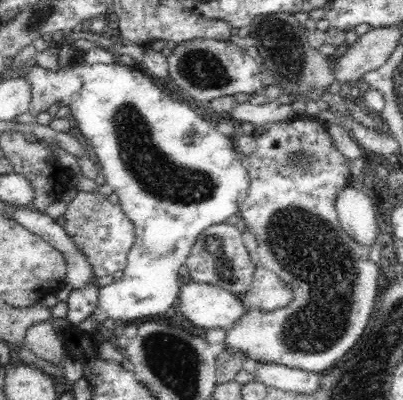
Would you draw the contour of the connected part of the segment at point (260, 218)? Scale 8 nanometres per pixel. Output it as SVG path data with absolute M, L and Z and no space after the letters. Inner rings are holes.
M295 114L292 119L284 120L283 122L256 126L252 136L256 142L253 153L248 155L242 154L243 166L247 169L250 178L247 198L243 201L243 204L240 205L241 215L243 215L242 220L245 221L247 230L249 230L257 241L259 266L272 271L280 280L289 284L291 288L294 289L294 296L293 300L291 300L285 308L278 308L274 311L251 309L243 313L243 316L240 316L239 320L236 320L235 324L232 324L226 330L226 340L222 346L229 349L229 351L233 351L233 353L241 352L246 358L255 360L255 362L260 364L282 364L282 366L286 366L287 368L295 368L321 374L334 368L335 364L339 364L339 360L355 346L355 342L359 342L359 338L361 338L363 330L367 328L367 322L369 322L369 318L371 318L371 314L373 314L375 300L378 300L379 264L370 260L369 254L371 249L369 249L369 247L359 245L355 239L347 235L347 232L345 232L340 224L336 210L337 192L339 192L343 186L347 186L347 184L351 183L349 176L350 161L337 149L333 138L331 138L331 134L329 134L329 129L323 116L299 117L298 114ZM297 152L302 152L302 154L304 154L304 160L308 162L304 167L291 163L291 158L293 158Z

